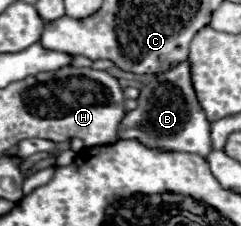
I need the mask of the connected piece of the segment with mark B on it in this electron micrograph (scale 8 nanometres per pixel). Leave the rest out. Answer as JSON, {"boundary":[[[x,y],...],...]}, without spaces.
{"boundary":[[[182,62],[168,72],[158,74],[150,84],[140,90],[138,108],[128,112],[118,130],[120,138],[136,138],[150,148],[192,152],[206,158],[212,150],[210,144],[210,122],[196,100],[196,90],[192,86],[190,62]]]}

